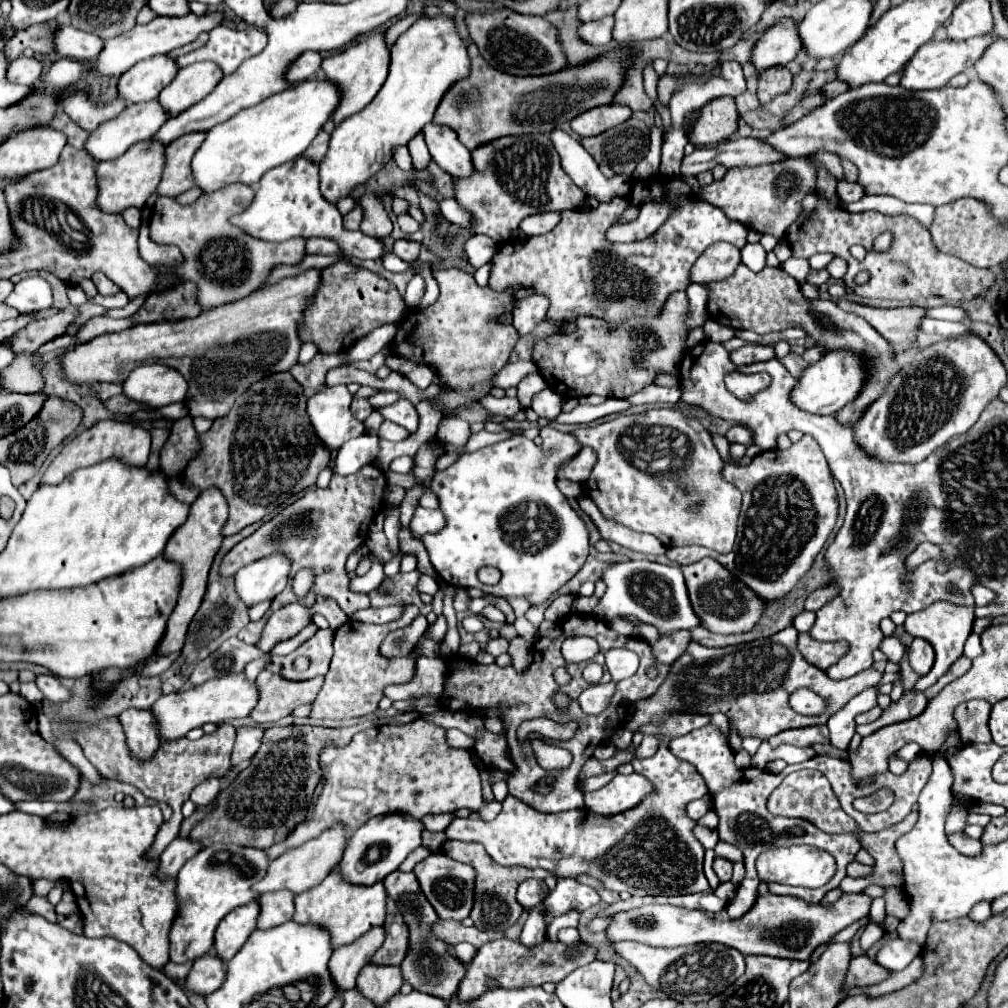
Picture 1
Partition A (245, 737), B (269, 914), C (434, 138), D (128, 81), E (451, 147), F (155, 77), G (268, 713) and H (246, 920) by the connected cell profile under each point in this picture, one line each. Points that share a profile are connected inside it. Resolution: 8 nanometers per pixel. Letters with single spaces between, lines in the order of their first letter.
A
B
C E
D F
G
H

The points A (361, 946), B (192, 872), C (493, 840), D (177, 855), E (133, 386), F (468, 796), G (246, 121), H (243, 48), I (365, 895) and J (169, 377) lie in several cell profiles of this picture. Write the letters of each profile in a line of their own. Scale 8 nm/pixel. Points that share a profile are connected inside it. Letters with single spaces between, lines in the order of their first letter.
A
B
C
D
E J
F
G
H
I

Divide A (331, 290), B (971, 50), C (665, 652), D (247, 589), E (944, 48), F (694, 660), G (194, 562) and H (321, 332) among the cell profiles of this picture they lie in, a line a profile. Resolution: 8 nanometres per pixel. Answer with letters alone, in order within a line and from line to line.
A H
B E
C
D
F
G

